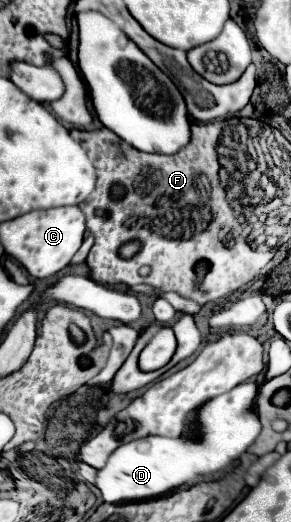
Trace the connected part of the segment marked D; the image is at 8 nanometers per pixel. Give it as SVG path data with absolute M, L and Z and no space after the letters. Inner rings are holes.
M248 380L200 406L196 412L196 426L200 436L196 440L186 436L146 436L116 448L116 452L112 452L112 456L108 458L106 466L98 470L94 482L96 488L102 492L104 502L124 504L160 498L180 486L208 480L214 474L226 470L248 450L248 446L260 434L260 420L252 412L254 398L256 382Z

